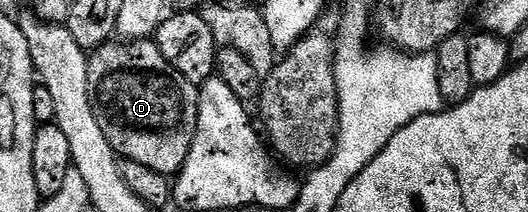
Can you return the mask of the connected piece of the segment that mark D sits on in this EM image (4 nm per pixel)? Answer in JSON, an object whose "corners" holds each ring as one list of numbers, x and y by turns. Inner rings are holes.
{"corners":[[154,39,136,40,126,46,115,43,108,42,94,49,87,62,93,114,97,114,97,123,104,131,105,138,109,138,109,146,113,146,116,156,141,162,141,166,149,166,149,170,157,170,157,174,174,178,186,162,197,134,198,87,167,61]]}

